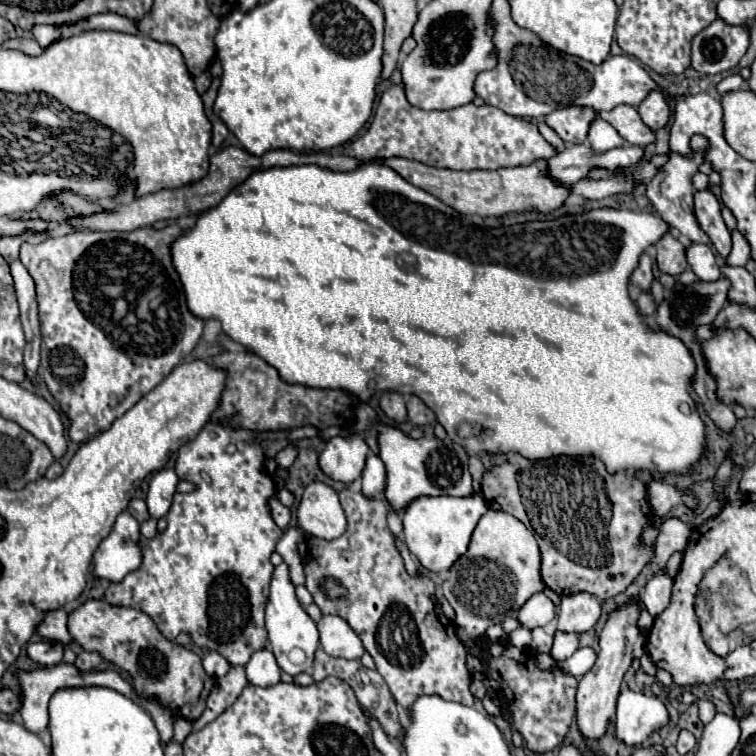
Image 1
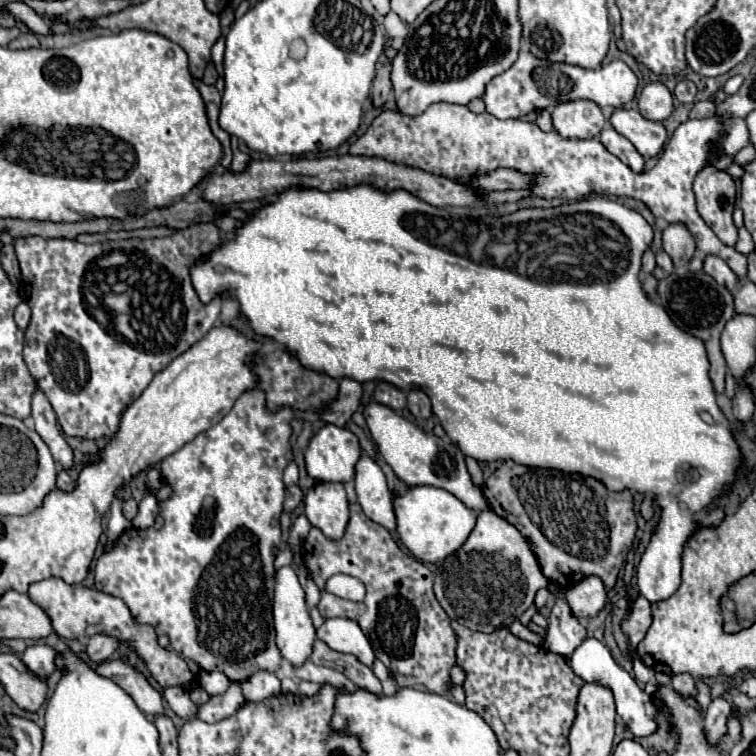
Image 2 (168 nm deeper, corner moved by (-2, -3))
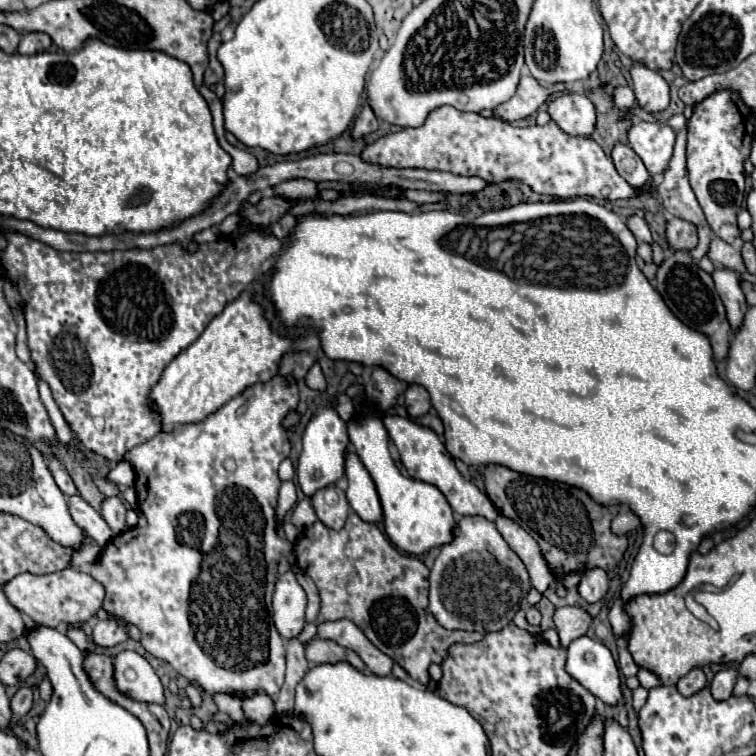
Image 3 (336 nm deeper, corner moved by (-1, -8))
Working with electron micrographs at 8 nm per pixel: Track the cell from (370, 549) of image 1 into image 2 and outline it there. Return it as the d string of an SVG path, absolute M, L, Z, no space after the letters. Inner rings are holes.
M357 502L349 508L351 520L341 540L329 540L317 528L311 528L301 550L309 576L313 574L313 582L321 590L317 604L321 616L341 616L357 622L369 638L375 656L387 666L397 688L417 686L449 696L453 686L449 670L457 660L457 636L453 634L449 616L433 594L433 572L423 562L405 554L389 530L367 518ZM333 574L357 576L367 588L365 600L355 604L325 592L325 582Z

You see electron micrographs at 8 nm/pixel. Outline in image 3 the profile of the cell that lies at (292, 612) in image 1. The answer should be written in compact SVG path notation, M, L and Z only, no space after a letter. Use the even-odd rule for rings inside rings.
M286 571L278 577L274 597L272 597L272 619L278 633L284 639L298 637L304 627L304 609L306 609L306 593L296 581L292 571Z

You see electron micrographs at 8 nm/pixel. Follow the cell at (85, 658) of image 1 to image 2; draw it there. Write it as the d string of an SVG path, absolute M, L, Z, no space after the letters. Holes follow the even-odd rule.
M97 634L93 638L89 638L89 644L87 644L87 656L91 662L99 664L99 662L105 662L113 656L115 648L119 646L117 640L109 638L109 636L103 636L103 634Z

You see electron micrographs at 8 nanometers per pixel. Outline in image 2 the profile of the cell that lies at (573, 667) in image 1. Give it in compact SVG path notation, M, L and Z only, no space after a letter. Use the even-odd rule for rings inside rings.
M585 638L575 652L569 656L569 666L571 670L583 678L585 682L601 682L603 686L609 686L613 690L615 696L615 704L617 704L617 714L623 718L623 722L627 724L627 728L633 732L633 736L643 738L643 736L651 736L657 732L659 724L657 724L657 704L653 700L653 696L649 696L647 692L643 692L637 682L615 662L615 658L611 656L611 652L607 650L607 646L603 642L599 642L597 638Z

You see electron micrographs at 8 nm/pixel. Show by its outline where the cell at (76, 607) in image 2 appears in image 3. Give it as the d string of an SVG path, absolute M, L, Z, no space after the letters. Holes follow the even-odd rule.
M66 567L56 573L46 575L32 575L32 573L20 573L8 583L2 585L4 595L8 601L24 613L34 623L44 623L48 627L58 627L58 623L78 625L82 621L88 621L96 615L96 611L102 607L104 601L104 587L92 579L92 575L76 571L74 567Z

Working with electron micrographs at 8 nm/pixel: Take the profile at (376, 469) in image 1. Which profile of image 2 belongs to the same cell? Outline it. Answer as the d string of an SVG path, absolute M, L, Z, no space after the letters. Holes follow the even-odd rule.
M363 454L355 470L355 492L363 512L373 518L373 522L379 522L395 534L397 522L393 512L393 498L387 488L387 480L381 466L371 456Z

